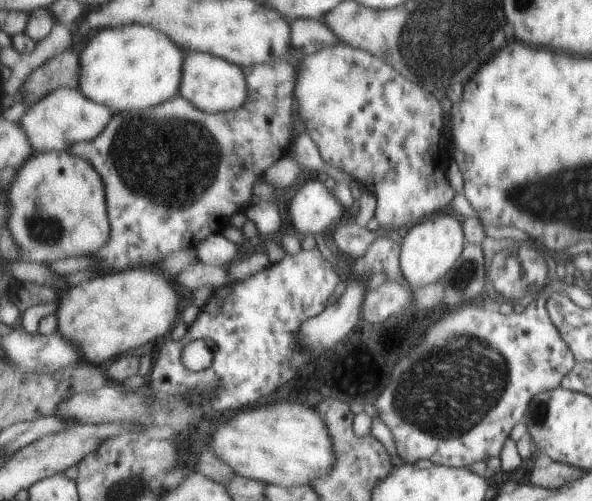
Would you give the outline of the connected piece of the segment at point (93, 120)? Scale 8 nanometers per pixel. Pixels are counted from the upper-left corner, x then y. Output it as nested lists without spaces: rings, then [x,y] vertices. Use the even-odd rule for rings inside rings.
[[[60,88],[31,105],[20,119],[23,130],[30,135],[37,151],[65,152],[80,142],[93,142],[103,134],[115,118],[113,108],[97,103],[83,94],[80,88]]]

